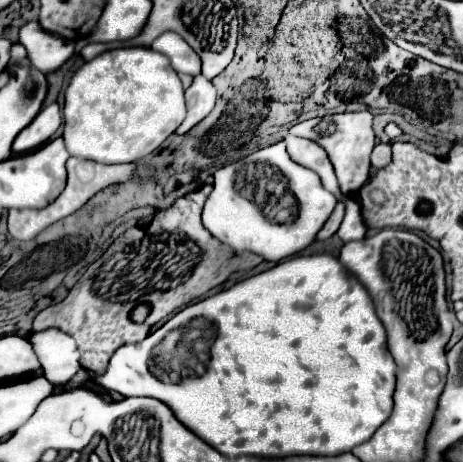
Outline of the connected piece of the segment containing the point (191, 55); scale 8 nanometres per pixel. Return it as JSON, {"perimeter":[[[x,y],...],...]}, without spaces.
{"perimeter":[[[166,31],[156,37],[150,47],[158,53],[164,53],[178,73],[188,73],[194,77],[202,71],[202,61],[196,51],[174,31]]]}

